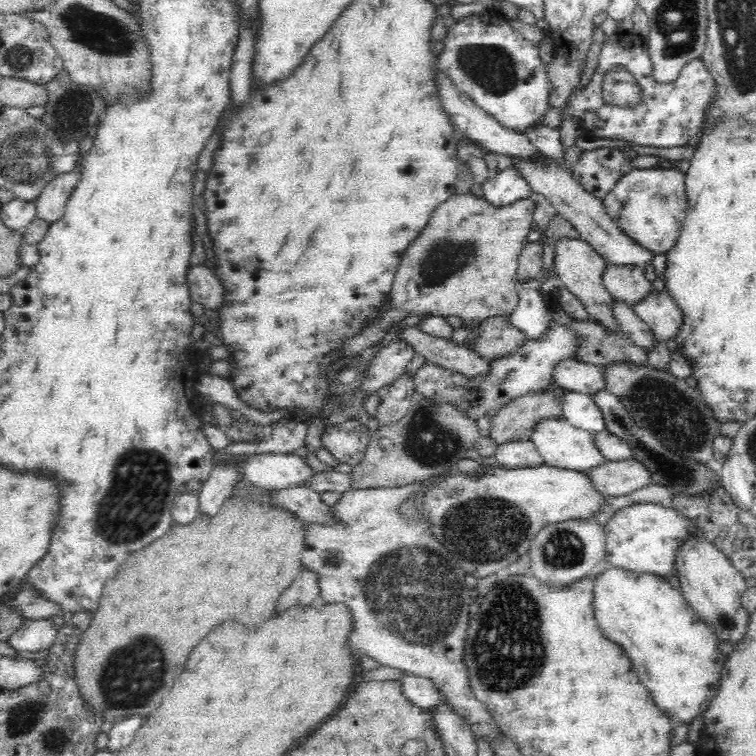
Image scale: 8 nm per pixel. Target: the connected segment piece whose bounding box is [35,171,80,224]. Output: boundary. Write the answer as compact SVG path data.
M72 171L51 180L35 200L37 216L50 224L62 218L67 200L78 184L79 178L80 172Z

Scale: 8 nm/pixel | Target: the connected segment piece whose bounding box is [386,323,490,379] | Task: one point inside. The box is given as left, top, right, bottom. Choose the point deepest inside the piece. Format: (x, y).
(437, 351)

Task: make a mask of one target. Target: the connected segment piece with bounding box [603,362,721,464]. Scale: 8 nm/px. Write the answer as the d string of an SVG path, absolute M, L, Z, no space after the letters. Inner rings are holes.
M619 362L613 365L603 367L603 373L606 379L605 390L612 393L620 399L620 402L626 407L630 417L644 430L651 432L658 441L674 454L688 458L691 461L704 463L713 458L713 442L718 434L718 428L721 423L714 415L712 408L705 404L701 397L701 391L691 387L685 379L678 379L669 371L662 371L654 367L636 365L629 362Z

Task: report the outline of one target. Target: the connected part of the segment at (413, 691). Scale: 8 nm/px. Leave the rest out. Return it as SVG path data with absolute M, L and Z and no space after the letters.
M404 674L400 680L404 686L405 697L414 706L430 710L430 712L434 712L442 705L450 707L449 702L445 700L444 695L437 689L432 679Z

